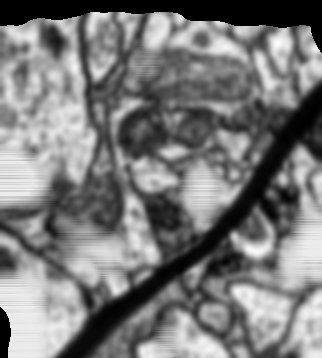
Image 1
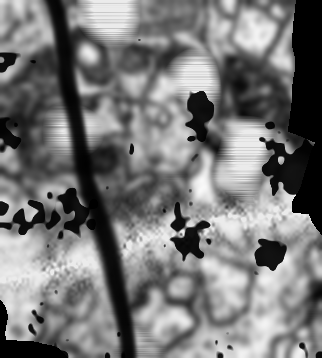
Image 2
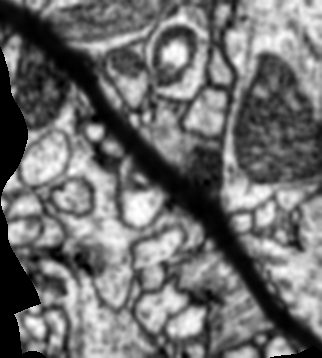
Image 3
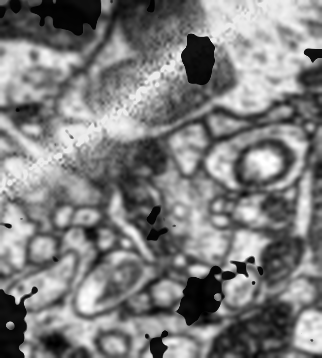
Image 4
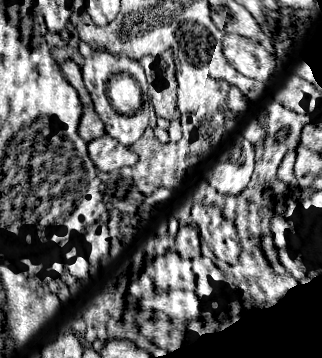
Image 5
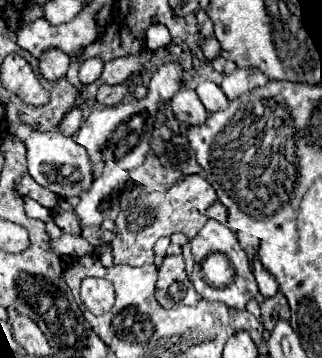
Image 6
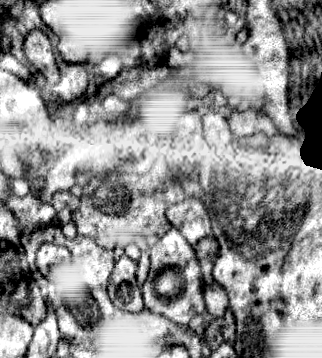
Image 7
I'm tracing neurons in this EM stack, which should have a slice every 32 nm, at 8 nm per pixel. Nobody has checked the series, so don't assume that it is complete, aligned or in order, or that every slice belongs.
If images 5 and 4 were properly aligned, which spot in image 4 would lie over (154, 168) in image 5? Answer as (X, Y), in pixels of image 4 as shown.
(180, 190)

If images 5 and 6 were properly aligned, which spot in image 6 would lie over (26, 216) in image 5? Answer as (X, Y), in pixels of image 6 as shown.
(260, 125)

